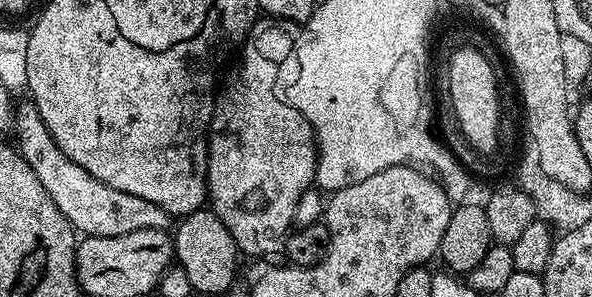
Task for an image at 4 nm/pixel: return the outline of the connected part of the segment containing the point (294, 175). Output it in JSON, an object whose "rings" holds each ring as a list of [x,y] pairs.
{"rings":[[[265,22],[260,26],[254,27],[251,35],[244,41],[243,47],[240,49],[239,57],[241,61],[237,64],[237,73],[229,80],[229,85],[225,89],[220,89],[219,95],[216,97],[213,105],[213,116],[209,120],[209,133],[207,136],[209,142],[209,187],[207,189],[207,200],[211,205],[211,210],[219,218],[219,222],[223,222],[223,226],[227,226],[227,230],[231,234],[231,238],[237,244],[238,253],[249,256],[261,256],[264,252],[269,252],[273,247],[280,245],[284,241],[287,233],[294,227],[293,215],[295,208],[299,203],[299,198],[304,191],[311,188],[317,174],[317,137],[313,135],[313,127],[307,122],[307,118],[303,118],[303,114],[299,110],[295,110],[288,99],[279,97],[273,93],[273,60],[269,56],[264,56],[261,52],[285,52],[294,47],[295,40],[291,35],[288,36],[284,32],[282,25],[277,22]]]}

